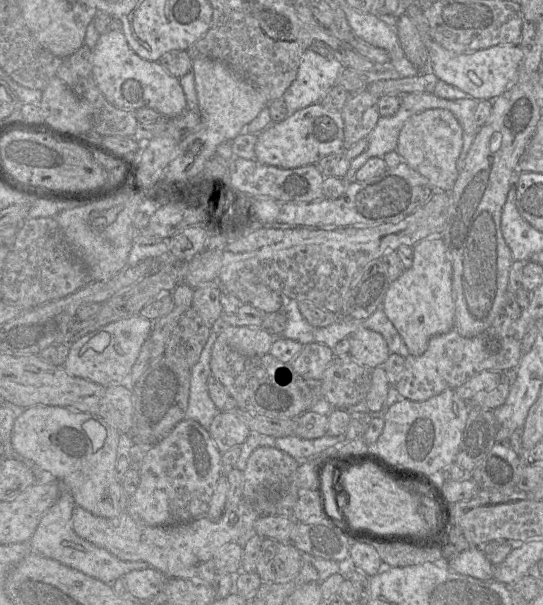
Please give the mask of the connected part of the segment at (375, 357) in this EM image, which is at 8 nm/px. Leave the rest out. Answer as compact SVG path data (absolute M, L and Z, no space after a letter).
M364 327L351 334L350 345L349 356L370 369L382 366L391 354L383 336Z

